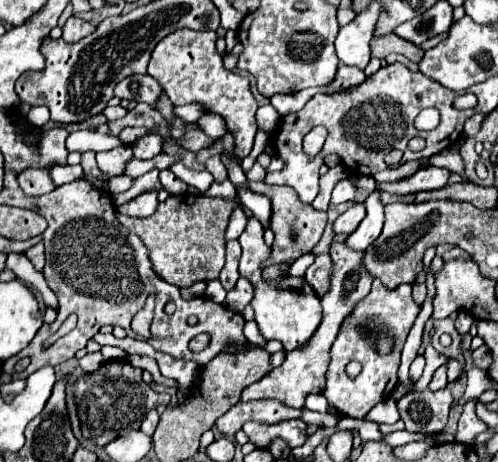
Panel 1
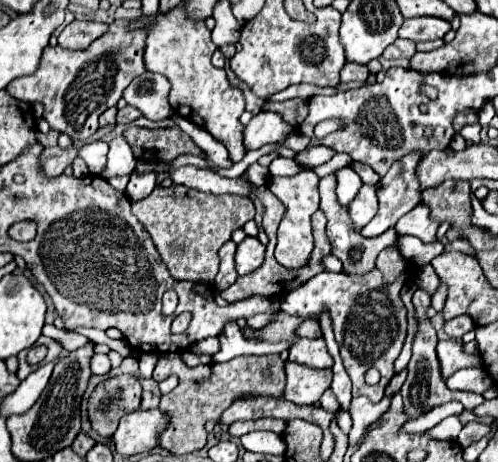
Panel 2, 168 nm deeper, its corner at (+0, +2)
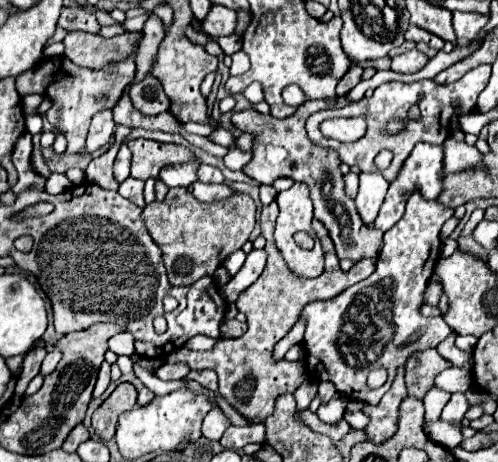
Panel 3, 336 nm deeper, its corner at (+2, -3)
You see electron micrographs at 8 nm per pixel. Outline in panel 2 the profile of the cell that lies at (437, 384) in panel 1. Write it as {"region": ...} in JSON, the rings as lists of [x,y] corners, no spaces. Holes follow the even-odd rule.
{"region":[[[454,339],[438,343],[438,361],[440,361],[440,371],[444,379],[448,379],[458,369],[482,367],[481,356],[464,353],[462,345],[456,343]]]}

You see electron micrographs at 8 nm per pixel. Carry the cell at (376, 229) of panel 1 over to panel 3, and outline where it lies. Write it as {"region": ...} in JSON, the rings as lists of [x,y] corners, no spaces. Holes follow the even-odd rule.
{"region":[[[416,144],[416,148],[412,150],[410,158],[408,158],[406,164],[404,164],[404,168],[400,170],[398,178],[390,184],[388,194],[386,194],[386,200],[384,200],[384,204],[382,204],[382,210],[380,210],[380,214],[378,214],[376,222],[374,222],[374,228],[382,230],[382,232],[390,230],[390,228],[402,218],[406,200],[408,200],[408,196],[414,192],[416,186],[418,186],[420,194],[422,194],[426,200],[438,198],[440,192],[442,192],[442,180],[444,180],[442,170],[444,170],[444,150],[442,150],[442,146],[436,146],[436,144]]]}

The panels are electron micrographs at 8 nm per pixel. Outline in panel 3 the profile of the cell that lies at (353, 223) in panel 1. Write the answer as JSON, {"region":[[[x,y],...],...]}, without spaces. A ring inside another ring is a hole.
{"region":[[[360,174],[360,190],[356,196],[358,212],[364,220],[364,224],[372,224],[380,212],[380,206],[384,202],[388,190],[388,182],[382,174]]]}

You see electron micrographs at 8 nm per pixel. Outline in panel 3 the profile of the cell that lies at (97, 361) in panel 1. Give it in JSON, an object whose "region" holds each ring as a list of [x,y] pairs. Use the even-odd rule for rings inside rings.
{"region":[[[104,362],[102,368],[100,368],[100,374],[98,374],[98,382],[96,382],[96,388],[94,388],[94,398],[102,396],[104,390],[110,386],[110,364]]]}

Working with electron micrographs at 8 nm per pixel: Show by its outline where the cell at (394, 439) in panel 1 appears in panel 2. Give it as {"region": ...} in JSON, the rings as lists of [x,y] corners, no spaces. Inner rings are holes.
{"region":[[[453,415],[440,421],[436,427],[428,429],[426,435],[430,435],[432,439],[446,439],[446,441],[456,441],[458,435],[462,431],[462,423],[457,415]]]}

